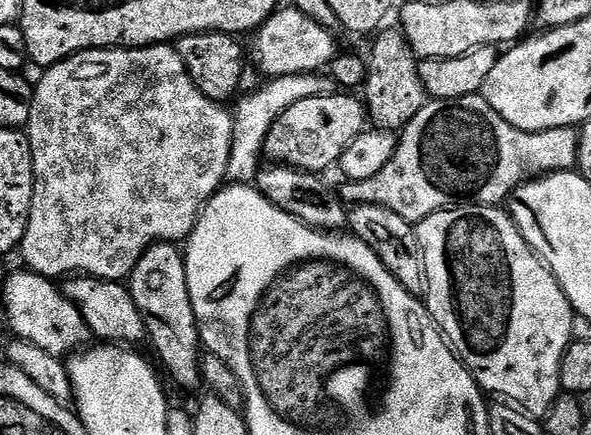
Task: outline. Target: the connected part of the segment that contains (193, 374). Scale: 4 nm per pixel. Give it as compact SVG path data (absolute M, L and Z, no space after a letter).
M157 242L151 246L128 275L126 285L134 304L138 304L147 341L152 341L162 370L164 365L163 373L168 373L184 390L198 389L202 343L194 304L190 304L190 288L186 284L186 264L181 247L171 242Z

